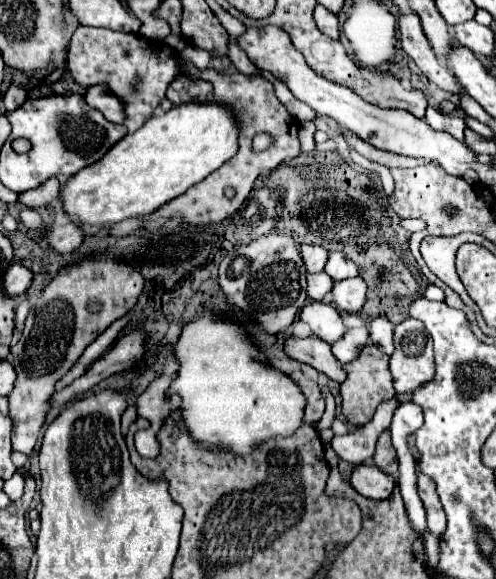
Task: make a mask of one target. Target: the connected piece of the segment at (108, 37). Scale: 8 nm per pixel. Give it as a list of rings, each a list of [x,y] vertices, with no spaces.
[[[79,26],[75,30],[69,46],[67,66],[79,86],[107,86],[107,90],[111,90],[111,94],[115,94],[123,102],[127,118],[133,118],[137,114],[151,118],[155,108],[165,98],[167,86],[175,78],[193,78],[181,68],[179,56],[169,50],[165,42],[153,42],[149,38],[143,38],[141,34],[113,32],[109,28],[97,26]]]

